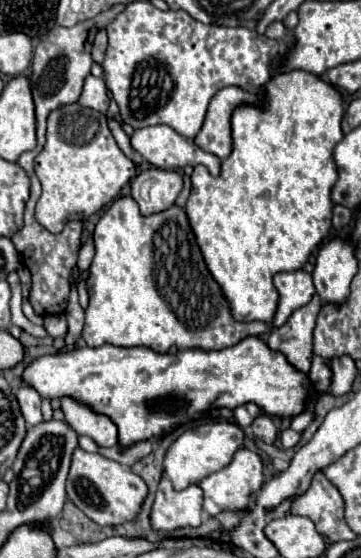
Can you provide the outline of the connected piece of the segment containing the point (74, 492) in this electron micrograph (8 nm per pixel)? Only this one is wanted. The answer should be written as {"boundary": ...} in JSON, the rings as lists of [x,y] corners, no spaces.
{"boundary":[[[81,448],[75,450],[71,472],[67,478],[67,498],[93,522],[101,526],[117,526],[131,522],[139,516],[145,496],[147,484],[129,468],[121,466],[119,462],[107,460],[99,454],[89,454],[83,452]]]}

